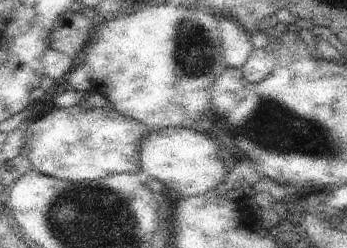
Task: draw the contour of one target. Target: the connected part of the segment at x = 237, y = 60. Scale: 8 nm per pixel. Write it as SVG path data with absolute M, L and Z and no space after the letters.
M218 16L218 32L222 38L224 48L224 60L228 68L242 68L248 60L248 56L256 50L252 46L250 34L244 30L244 26L232 18L232 16Z

